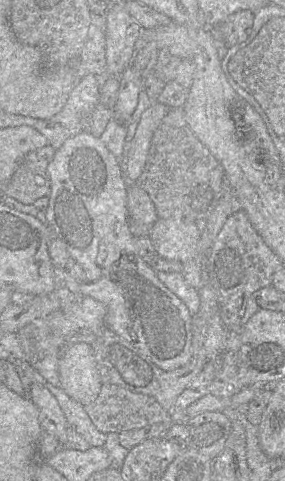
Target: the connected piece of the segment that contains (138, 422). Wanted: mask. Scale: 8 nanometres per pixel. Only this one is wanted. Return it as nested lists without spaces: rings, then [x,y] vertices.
[[[103,384],[97,398],[83,406],[96,428],[105,434],[126,432],[171,420],[171,410],[163,408],[154,397],[113,384]]]

